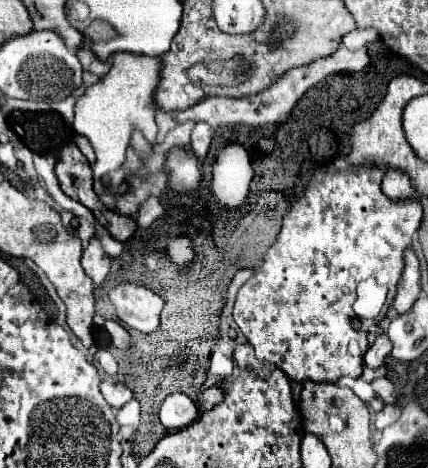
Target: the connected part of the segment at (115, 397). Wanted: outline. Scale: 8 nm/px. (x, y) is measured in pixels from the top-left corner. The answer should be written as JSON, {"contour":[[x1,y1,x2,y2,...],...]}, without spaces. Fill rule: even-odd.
{"contour":[[100,383,100,391,104,395,104,399,108,401,110,407,120,409,122,405,126,405,134,395,126,385,114,385,114,383]]}

